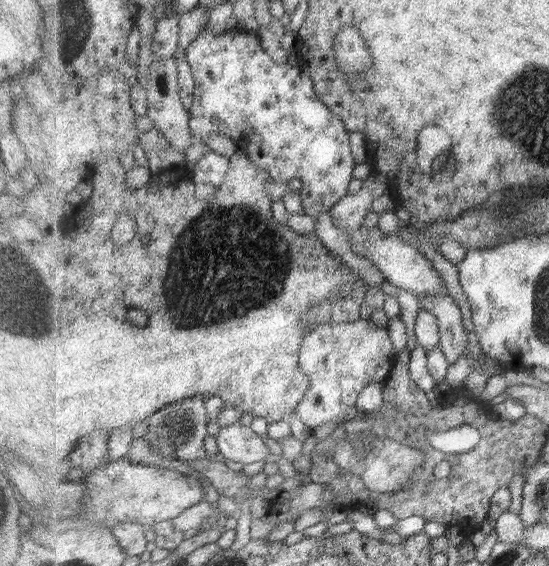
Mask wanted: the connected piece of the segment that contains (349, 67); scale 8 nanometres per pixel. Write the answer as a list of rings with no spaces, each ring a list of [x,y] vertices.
[[[354,26],[343,27],[335,39],[336,65],[340,73],[359,74],[373,66],[369,45],[360,30]]]

